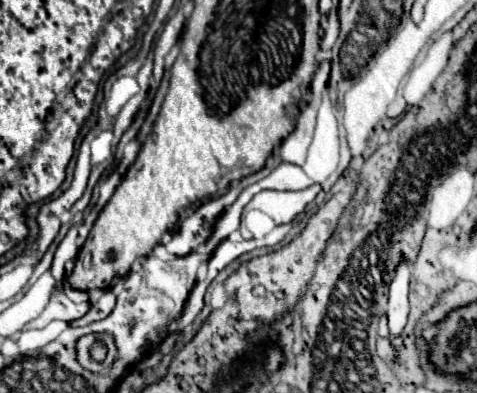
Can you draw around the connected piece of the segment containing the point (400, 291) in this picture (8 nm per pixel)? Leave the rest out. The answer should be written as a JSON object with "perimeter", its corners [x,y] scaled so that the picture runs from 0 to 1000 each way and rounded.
{"perimeter":[[[843,669],[830,690],[830,710],[818,725],[813,756],[813,837],[818,837],[818,873],[830,893],[843,883],[843,842],[855,812],[855,674]]]}

